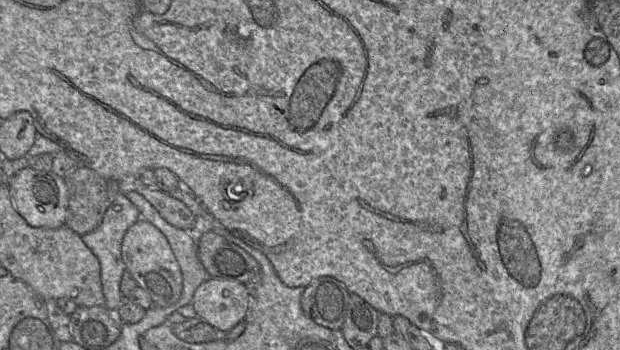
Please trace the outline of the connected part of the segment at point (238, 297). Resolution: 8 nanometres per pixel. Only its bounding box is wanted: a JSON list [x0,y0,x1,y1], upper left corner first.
[190,278,250,334]

